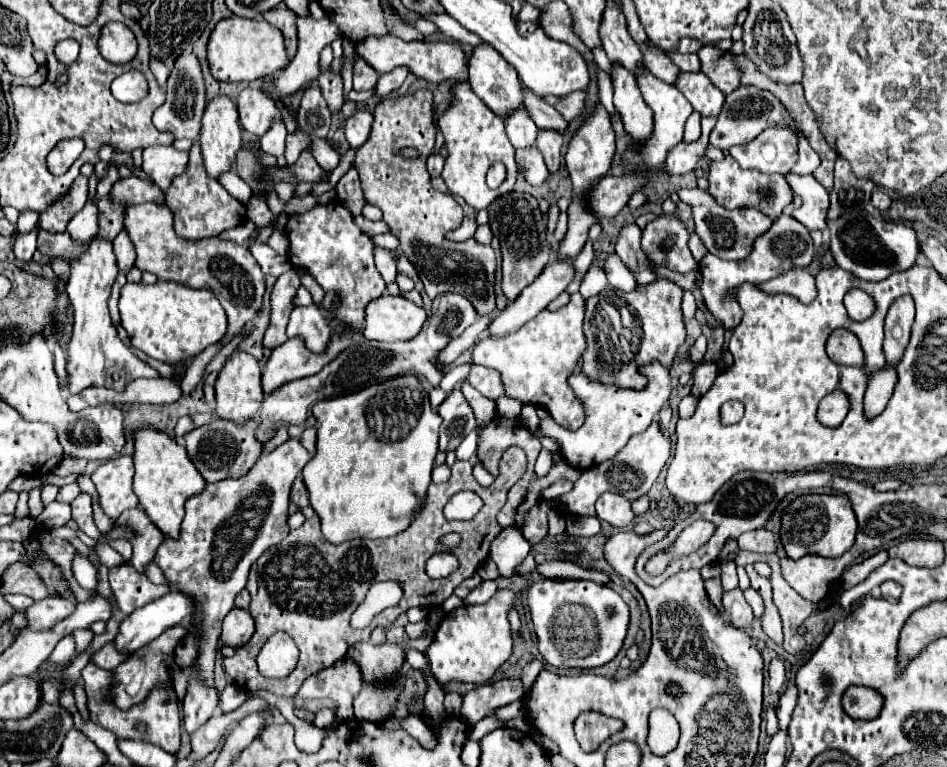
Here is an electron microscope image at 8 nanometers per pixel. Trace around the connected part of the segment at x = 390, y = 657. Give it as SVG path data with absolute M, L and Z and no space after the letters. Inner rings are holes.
M432 615L432 619L430 619L432 629L430 629L430 635L426 639L408 641L404 645L392 645L392 643L384 643L384 645L356 643L356 647L348 649L348 657L358 663L364 683L370 683L370 685L388 685L388 683L394 683L396 675L400 673L400 669L404 665L404 651L406 649L426 651L426 647L432 643L434 623L436 623L436 615Z

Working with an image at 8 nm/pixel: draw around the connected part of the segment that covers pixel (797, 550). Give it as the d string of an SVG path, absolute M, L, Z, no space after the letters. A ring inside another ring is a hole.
M806 493L796 497L782 513L780 541L790 559L800 559L804 555L840 557L854 545L856 537L856 513L846 495L826 495L826 493Z

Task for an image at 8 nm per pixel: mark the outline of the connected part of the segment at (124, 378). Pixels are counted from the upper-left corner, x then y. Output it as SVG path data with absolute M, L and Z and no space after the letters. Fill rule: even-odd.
M94 241L88 249L88 253L80 255L76 261L70 263L72 275L66 285L68 299L74 305L74 327L72 327L72 337L68 343L68 359L66 359L66 393L68 395L78 395L82 389L88 387L108 387L118 392L124 391L128 381L139 378L160 377L156 369L140 361L118 337L116 327L110 321L108 313L108 295L110 287L116 279L116 261L114 261L114 251L112 243L108 241ZM112 373L118 373L120 380L112 381Z

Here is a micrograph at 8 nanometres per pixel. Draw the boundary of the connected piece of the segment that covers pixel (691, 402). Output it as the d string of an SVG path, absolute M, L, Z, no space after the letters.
M686 395L682 401L680 401L680 417L684 419L684 417L690 417L692 413L694 413L694 409L696 409L696 403L698 403L698 399L694 397L694 395Z

